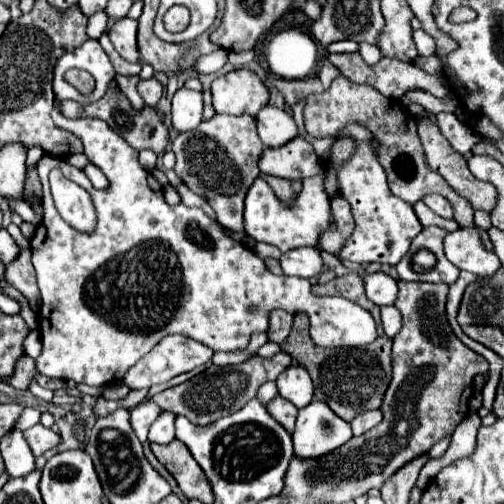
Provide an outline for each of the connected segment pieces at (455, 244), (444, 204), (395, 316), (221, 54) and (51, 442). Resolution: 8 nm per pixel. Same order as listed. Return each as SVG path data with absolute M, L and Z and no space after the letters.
M459 228L451 232L453 240L445 240L445 256L451 264L459 270L473 272L477 276L493 276L499 268L499 258L495 252L487 252L481 244L477 230L473 228Z
M427 194L425 198L423 198L423 202L435 212L435 214L439 214L439 216L443 216L443 218L453 218L453 210L451 210L451 204L449 204L449 200L447 198L443 198L443 196L437 196L437 194Z
M395 306L381 308L381 320L383 320L383 330L389 338L393 338L401 330L401 314Z
M219 48L207 56L201 56L195 64L195 70L199 74L213 74L213 72L219 72L225 64L227 64L227 52Z
M37 424L33 428L27 428L23 432L23 436L25 436L25 440L27 440L33 456L41 456L43 452L55 448L61 442L61 436L57 432L53 432L51 428L45 428L41 424Z

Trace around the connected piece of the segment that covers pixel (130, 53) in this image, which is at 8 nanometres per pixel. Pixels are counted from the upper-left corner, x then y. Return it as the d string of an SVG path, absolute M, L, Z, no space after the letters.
M121 18L117 20L111 30L109 38L115 46L115 50L121 54L121 58L139 64L139 48L137 48L137 20Z

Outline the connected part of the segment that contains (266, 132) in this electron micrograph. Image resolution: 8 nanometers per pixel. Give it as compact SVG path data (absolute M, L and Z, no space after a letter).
M269 104L255 118L259 126L259 136L267 148L285 146L297 136L297 124L293 116L281 108Z

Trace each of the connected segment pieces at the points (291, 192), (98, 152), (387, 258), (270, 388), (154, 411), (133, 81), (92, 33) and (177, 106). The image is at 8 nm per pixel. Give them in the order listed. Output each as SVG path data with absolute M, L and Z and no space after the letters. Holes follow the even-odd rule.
M261 174L261 176L273 188L277 198L285 204L291 204L301 190L301 182L291 182L291 180L283 180L283 178L275 178L275 176L265 176L265 174Z
M59 102L55 104L53 108L53 120L59 128L63 130L69 130L73 132L85 146L85 154L87 158L101 168L101 172L107 176L109 180L109 186L105 190L95 190L91 180L85 176L83 170L71 166L67 162L60 160L50 155L44 155L39 164L37 164L37 170L39 170L39 178L41 178L41 184L43 184L43 222L35 228L35 234L33 234L33 240L31 240L31 250L33 250L33 266L35 266L35 274L37 274L37 284L39 284L39 290L41 290L41 308L39 308L39 332L41 332L41 340L43 340L43 352L41 356L37 358L37 370L49 378L65 378L65 380L75 380L77 384L83 382L83 384L89 384L89 386L105 386L105 384L113 384L113 382L121 382L125 372L137 364L139 358L143 358L161 338L169 336L169 334L183 334L183 336L189 336L189 338L195 338L199 342L203 342L205 346L209 346L211 350L223 350L223 352L231 352L231 350L243 350L247 344L249 344L249 338L255 334L255 332L267 332L269 328L269 314L273 310L285 310L289 314L299 314L299 312L305 312L309 318L311 318L311 338L316 345L323 348L341 348L341 346L365 346L365 344L371 344L375 338L377 338L377 330L375 330L375 320L373 316L363 310L361 306L353 304L351 300L347 298L339 298L339 296L315 296L311 292L311 284L309 280L305 278L291 278L291 276L275 276L267 270L265 262L247 246L243 246L241 242L233 240L227 230L223 226L219 226L219 222L215 222L213 218L209 218L201 208L187 208L187 206L169 206L163 198L163 188L161 184L153 178L153 174L149 174L137 160L137 150L133 150L119 134L115 134L103 120L93 120L93 118L79 118L79 120L67 120L59 114ZM51 168L61 168L63 174L69 174L71 180L77 180L79 186L83 186L91 196L93 196L93 204L95 204L95 210L97 210L97 228L95 228L95 234L81 234L77 230L73 230L63 218L59 218L59 212L53 204L53 198L51 198L51 192L49 192L49 172Z
M351 124L343 130L341 136L353 136L359 142L359 150L347 164L339 168L339 174L337 174L341 196L349 200L351 212L355 218L355 230L347 240L345 248L337 256L339 260L351 260L361 264L369 264L369 262L397 264L403 258L403 254L409 250L411 240L421 232L423 226L415 216L413 206L391 194L385 170L369 146L369 140L373 138L369 130L363 126Z
M265 382L265 384L259 388L259 392L257 392L257 396L259 396L259 400L261 400L263 404L271 402L275 394L277 394L277 386L275 386L275 382Z
M150 400L145 401L145 404L139 404L131 410L131 426L133 426L133 432L137 434L137 438L141 442L148 440L148 432L152 423L157 419L157 416L163 411L163 409L157 406Z
M115 76L115 82L117 82L117 86L121 88L121 92L129 98L129 102L131 102L131 106L133 106L135 110L143 110L143 108L145 108L143 100L141 100L141 96L139 96L139 92L137 92L139 76Z
M97 12L97 14L93 14L89 18L87 34L89 34L89 38L99 40L99 36L105 32L105 28L107 28L107 16L105 16L105 12Z
M179 88L173 96L173 126L177 132L193 130L201 124L203 94Z

